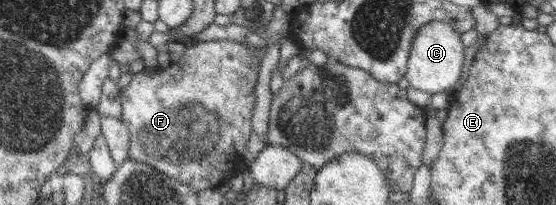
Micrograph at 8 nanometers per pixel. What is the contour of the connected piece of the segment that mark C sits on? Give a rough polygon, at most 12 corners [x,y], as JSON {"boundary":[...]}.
{"boundary":[[452,20],[416,30],[404,73],[414,90],[448,93],[464,47]]}

